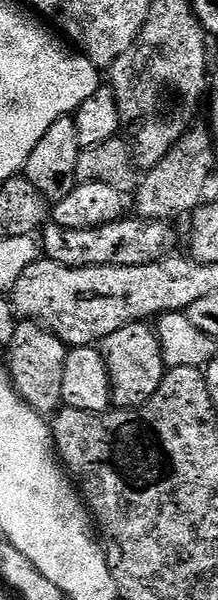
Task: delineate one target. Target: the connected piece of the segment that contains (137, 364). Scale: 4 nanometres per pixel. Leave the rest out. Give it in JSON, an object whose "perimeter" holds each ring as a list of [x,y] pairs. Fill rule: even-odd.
{"perimeter":[[[145,321],[133,322],[108,336],[100,343],[102,359],[108,368],[110,400],[119,410],[135,410],[160,388],[168,369],[162,358],[162,345],[157,333]]]}

